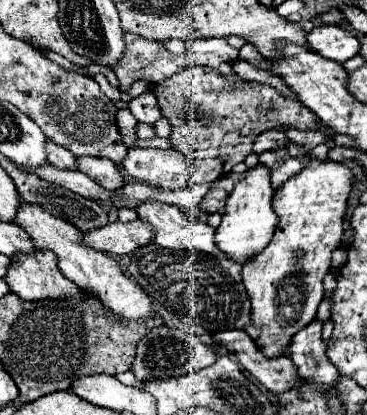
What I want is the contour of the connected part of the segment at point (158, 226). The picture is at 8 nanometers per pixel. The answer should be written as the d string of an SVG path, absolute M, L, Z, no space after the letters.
M143 201L135 211L141 221L147 221L153 227L153 243L167 249L197 249L217 257L227 257L213 243L215 229L201 221L189 221L175 205Z

